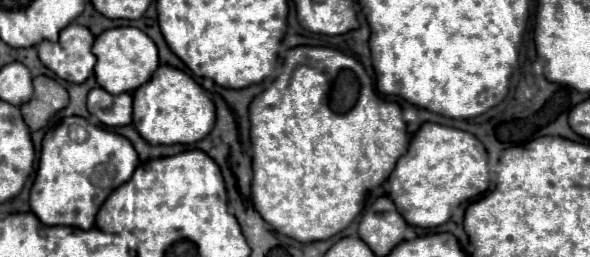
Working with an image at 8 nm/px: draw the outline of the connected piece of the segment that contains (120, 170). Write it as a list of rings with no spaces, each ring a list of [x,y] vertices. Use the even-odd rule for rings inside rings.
[[[80,116],[64,118],[58,128],[46,132],[44,136],[36,180],[30,190],[32,212],[46,226],[74,226],[80,230],[90,230],[104,200],[120,184],[130,180],[136,166],[138,154],[124,136],[94,126]],[[72,126],[82,126],[88,134],[86,140],[72,140]]]

